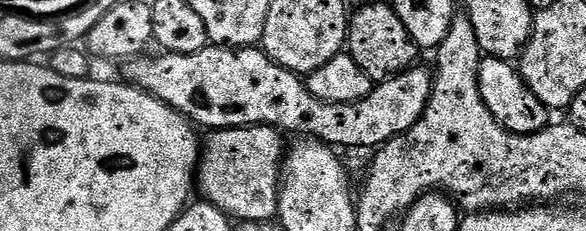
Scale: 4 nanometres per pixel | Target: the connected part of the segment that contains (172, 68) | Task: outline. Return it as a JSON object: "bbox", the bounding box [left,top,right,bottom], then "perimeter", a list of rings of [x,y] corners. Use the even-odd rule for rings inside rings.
{"bbox":[127,46,433,149],"perimeter":[[[209,46],[198,50],[198,54],[156,54],[153,60],[136,58],[127,65],[127,79],[137,88],[161,100],[163,104],[187,116],[193,125],[201,129],[219,130],[221,128],[254,128],[263,126],[275,128],[281,133],[301,132],[304,138],[327,144],[333,149],[340,148],[372,148],[379,149],[389,144],[394,137],[402,135],[406,130],[422,118],[432,93],[433,73],[421,66],[413,66],[393,76],[391,80],[381,80],[372,89],[372,93],[356,104],[327,104],[310,94],[307,83],[297,73],[278,66],[259,47],[226,48]]]}

